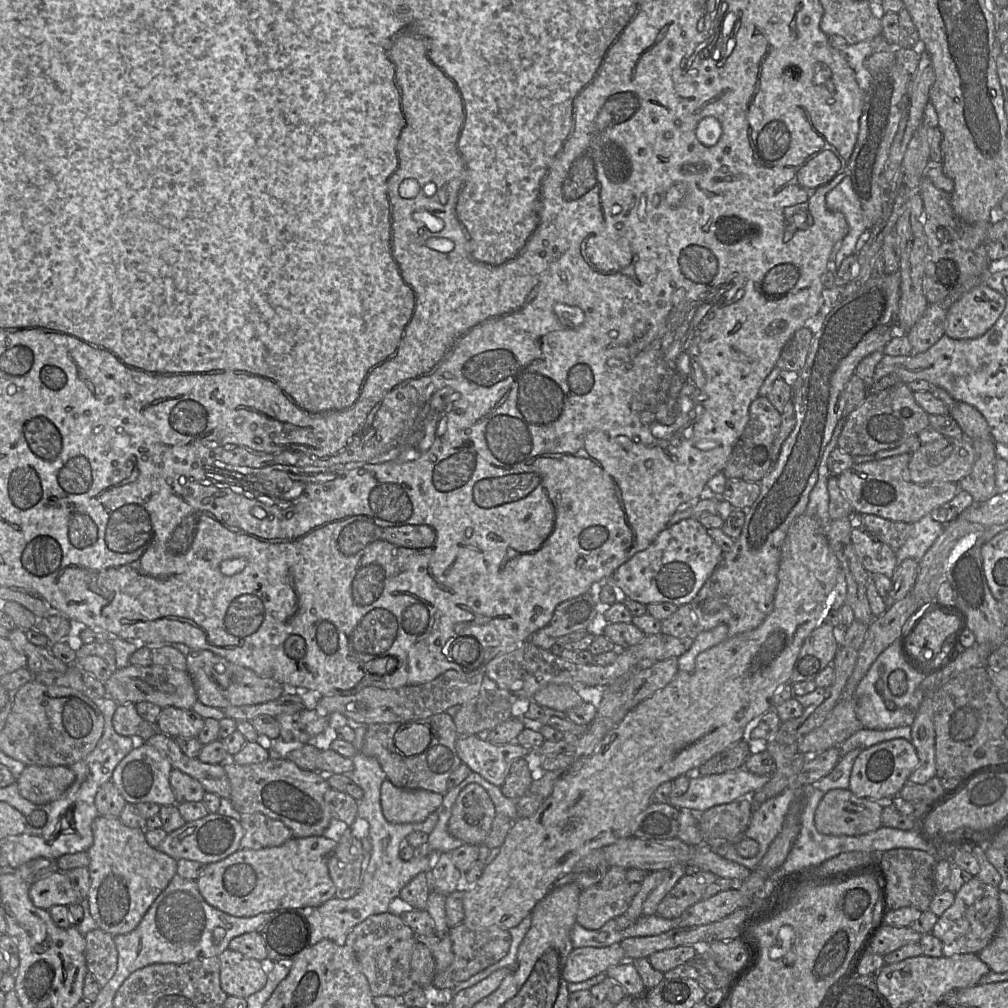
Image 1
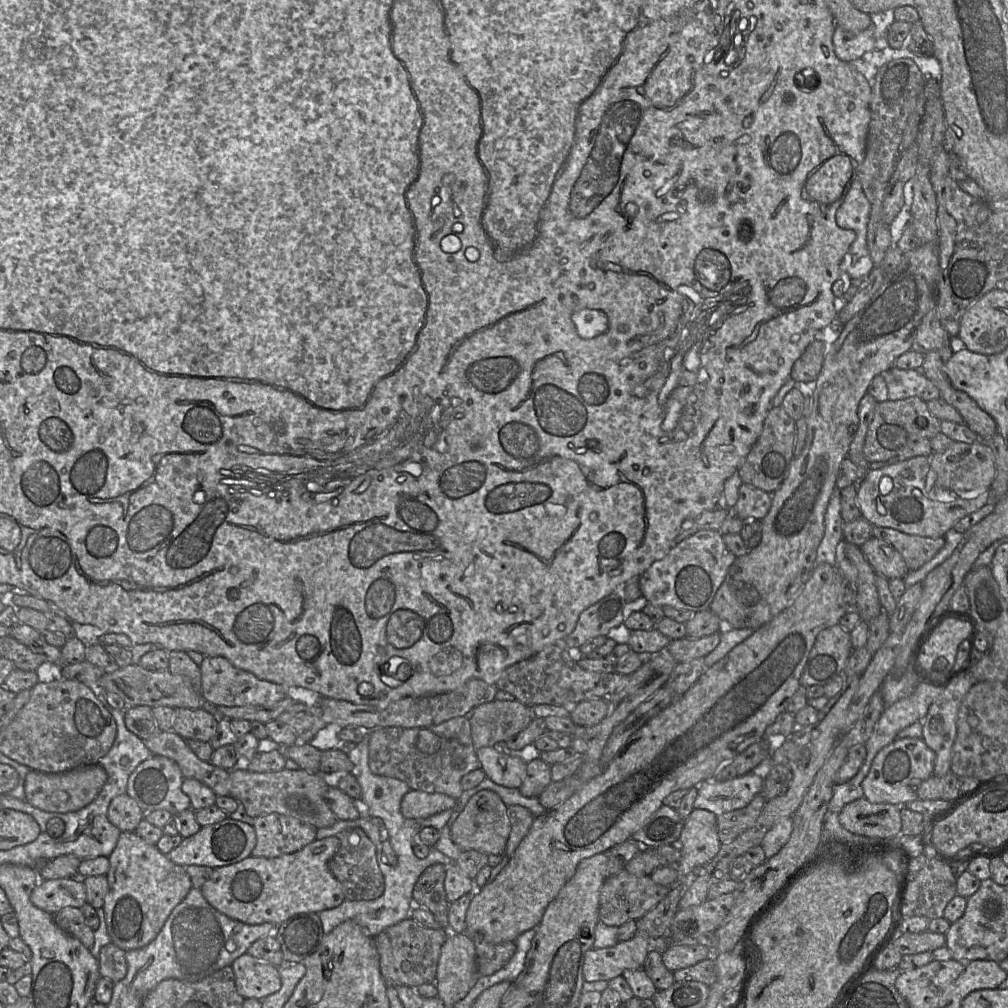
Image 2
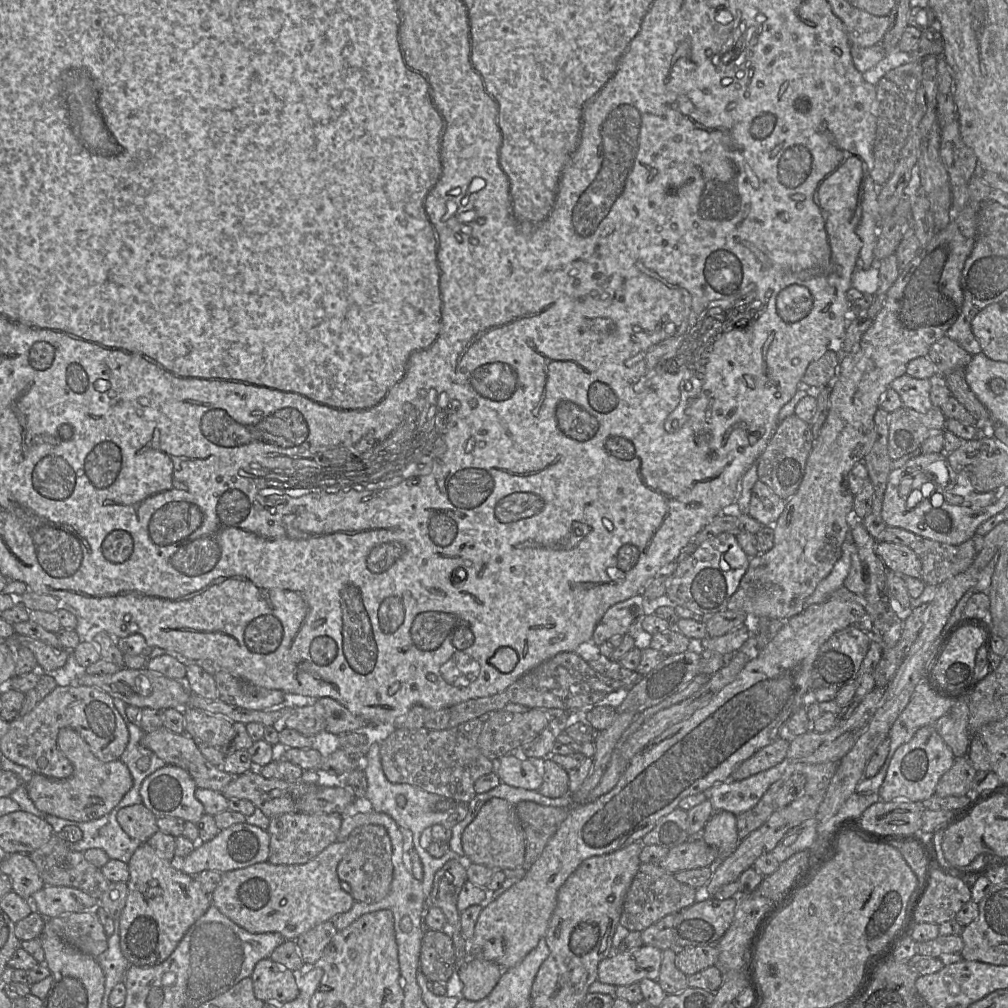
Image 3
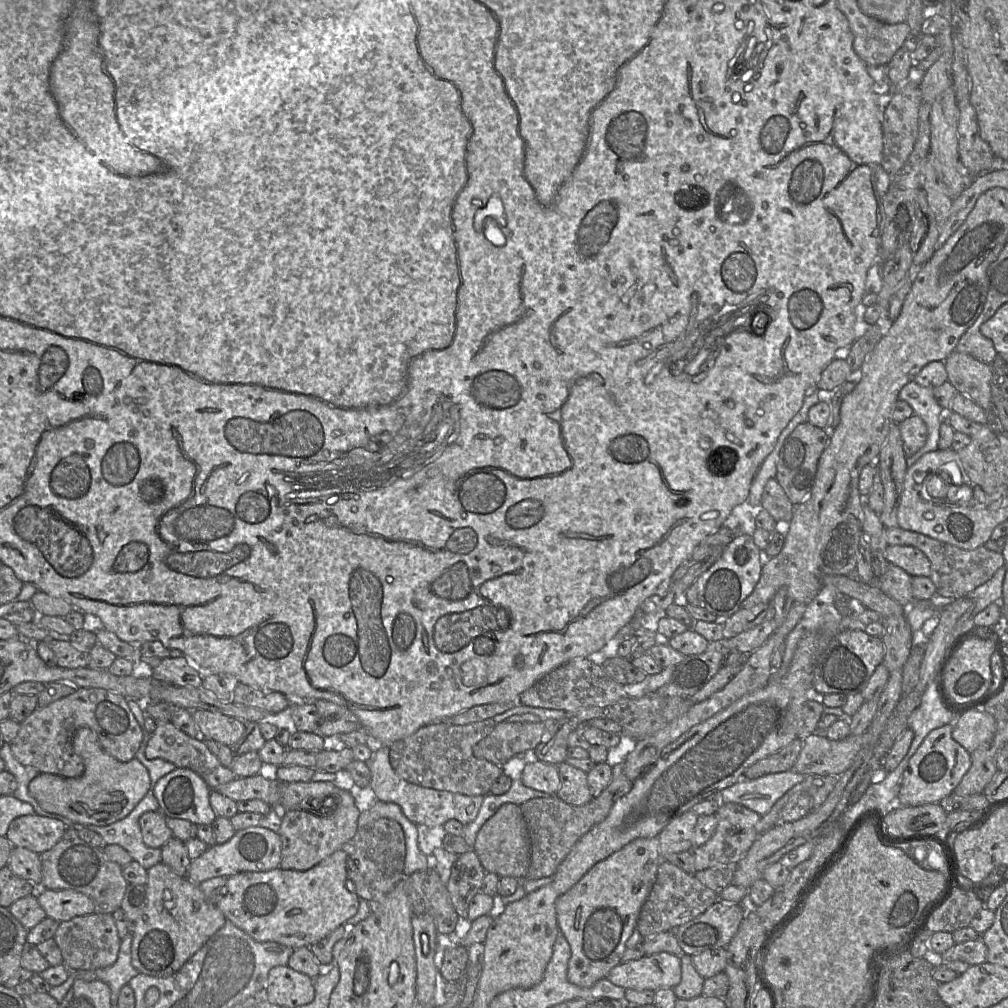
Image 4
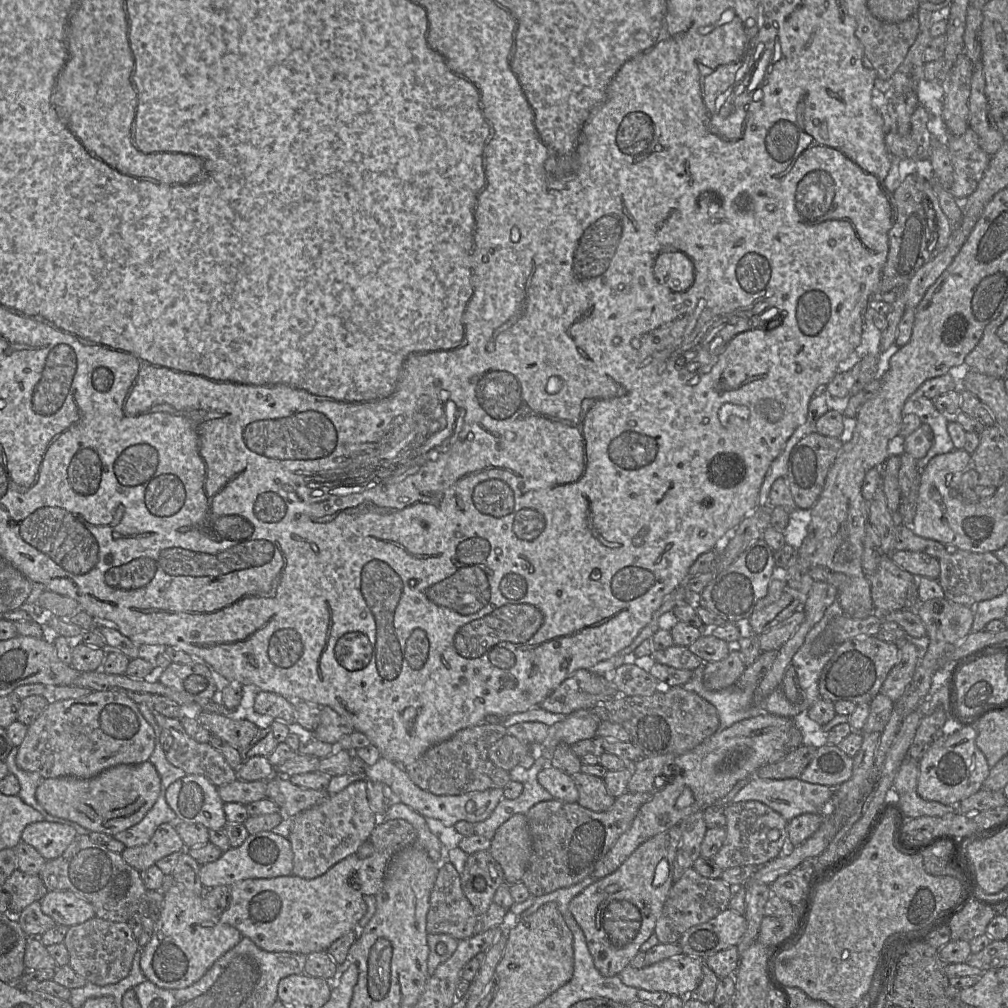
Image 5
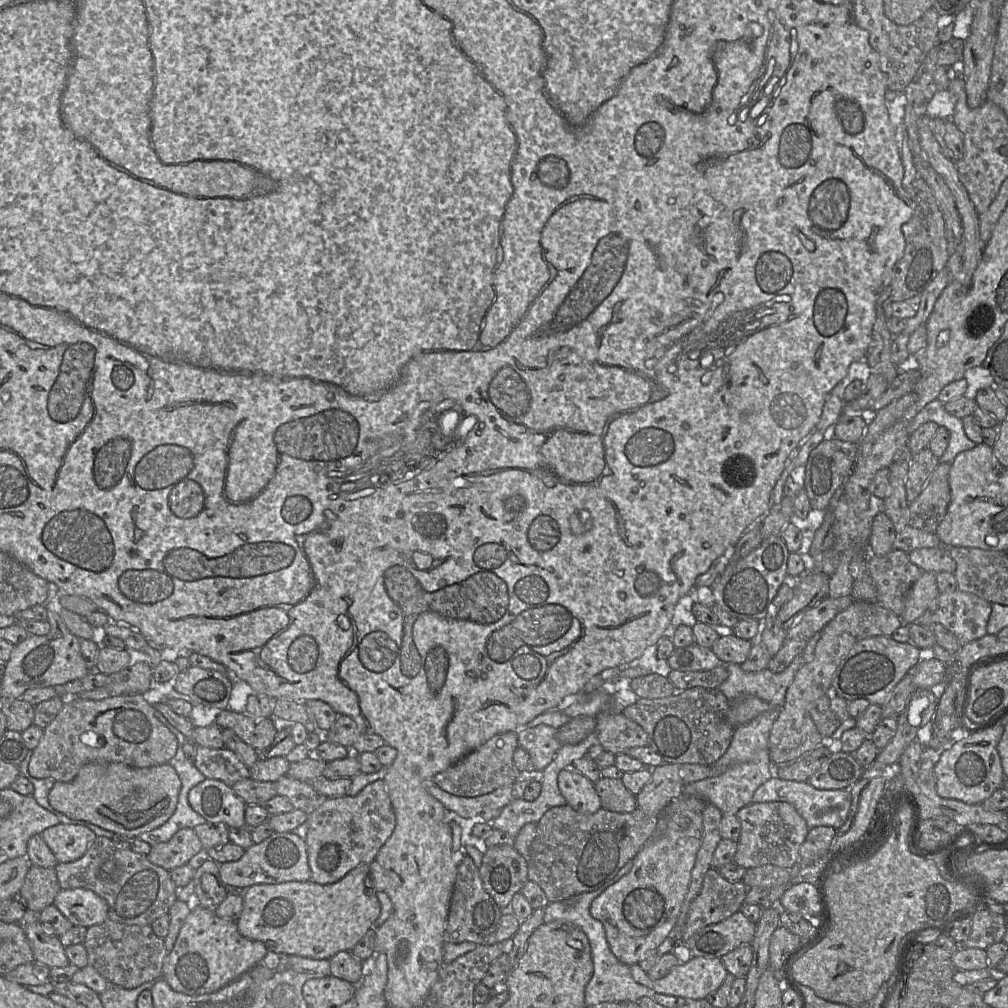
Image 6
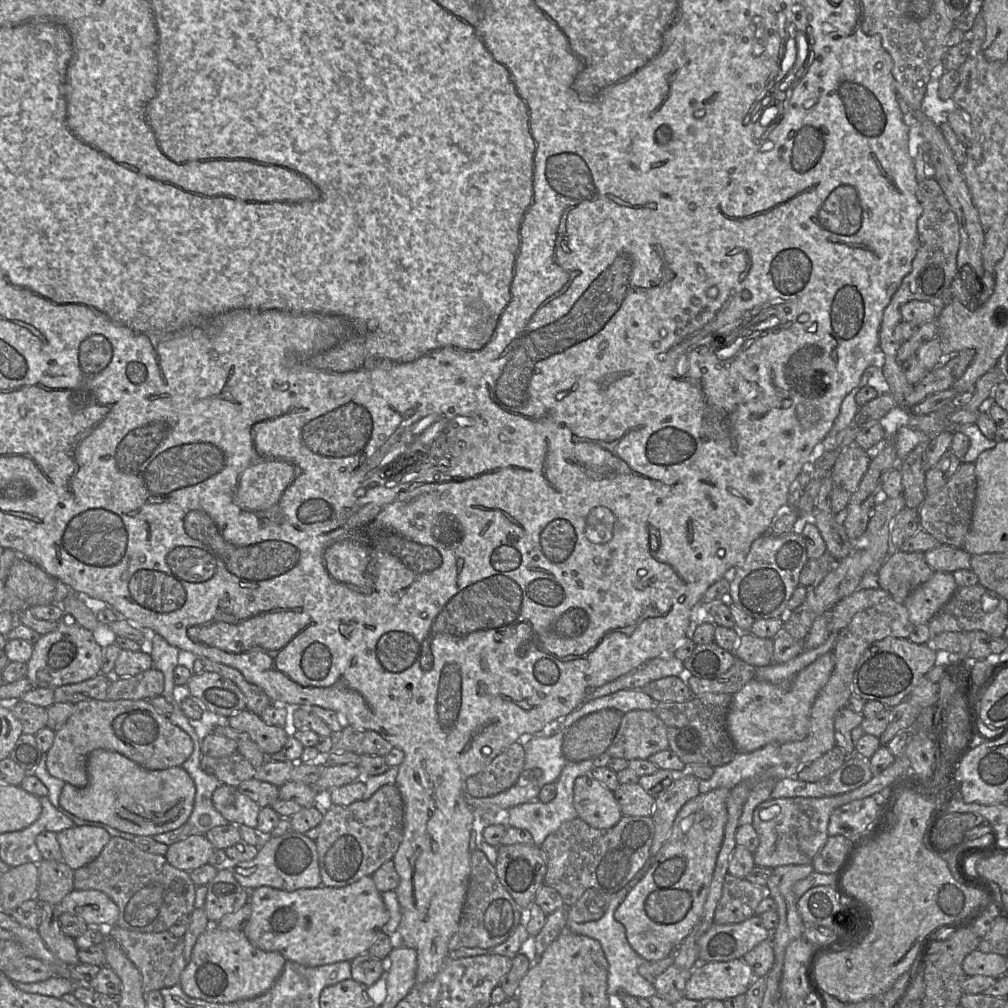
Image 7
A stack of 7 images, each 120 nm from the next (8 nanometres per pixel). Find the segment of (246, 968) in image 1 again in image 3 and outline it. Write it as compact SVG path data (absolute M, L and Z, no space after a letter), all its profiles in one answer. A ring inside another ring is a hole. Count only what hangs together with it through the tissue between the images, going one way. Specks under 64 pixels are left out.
M271 959L260 960L251 979L256 997L264 1002L283 1004L295 1000L299 995L296 973Z

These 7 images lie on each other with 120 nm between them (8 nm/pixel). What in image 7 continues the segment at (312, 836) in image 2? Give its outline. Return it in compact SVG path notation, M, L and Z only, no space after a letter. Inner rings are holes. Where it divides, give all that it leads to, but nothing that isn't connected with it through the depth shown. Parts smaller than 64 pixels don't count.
M395 784L380 787L369 799L349 805L333 805L327 810L318 826L319 835L315 841L322 884L328 887L343 887L364 876L372 876L384 863L392 860L404 833L404 803Z

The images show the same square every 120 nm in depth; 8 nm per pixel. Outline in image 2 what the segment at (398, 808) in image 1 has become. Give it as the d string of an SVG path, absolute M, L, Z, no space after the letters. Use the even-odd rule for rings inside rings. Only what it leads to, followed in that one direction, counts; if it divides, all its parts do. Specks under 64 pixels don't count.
M410 790L400 804L402 815L407 819L426 819L442 811L452 809L457 800L441 793Z

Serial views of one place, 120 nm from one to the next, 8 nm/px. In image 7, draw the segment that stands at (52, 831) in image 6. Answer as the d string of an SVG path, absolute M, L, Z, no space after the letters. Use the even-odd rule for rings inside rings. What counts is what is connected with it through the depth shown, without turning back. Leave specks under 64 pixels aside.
M75 826L56 835L63 862L73 870L97 858L111 839L106 830L92 826Z

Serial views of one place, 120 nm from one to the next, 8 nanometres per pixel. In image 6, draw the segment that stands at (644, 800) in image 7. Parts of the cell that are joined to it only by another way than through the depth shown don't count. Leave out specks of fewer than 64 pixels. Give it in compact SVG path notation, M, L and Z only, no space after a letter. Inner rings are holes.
M602 777L594 783L594 786L603 809L618 813L628 813L638 809L636 795L624 786L621 779Z

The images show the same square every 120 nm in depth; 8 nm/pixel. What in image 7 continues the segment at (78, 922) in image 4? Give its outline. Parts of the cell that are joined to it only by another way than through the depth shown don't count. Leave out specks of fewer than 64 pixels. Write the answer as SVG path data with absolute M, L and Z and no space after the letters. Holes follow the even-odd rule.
M118 924L115 925L98 925L90 926L96 927L105 937L112 937L125 952L127 957L135 964L142 976L142 984L145 993L151 990L161 990L163 988L170 988L179 984L181 974L187 965L184 957L184 941L183 937L174 937L168 931L163 932L136 932L125 929Z

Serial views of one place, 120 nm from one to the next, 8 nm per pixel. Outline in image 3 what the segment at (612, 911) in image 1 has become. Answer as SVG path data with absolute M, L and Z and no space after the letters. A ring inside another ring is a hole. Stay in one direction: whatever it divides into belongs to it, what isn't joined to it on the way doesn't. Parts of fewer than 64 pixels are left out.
M642 864L625 896L619 924L629 931L643 931L663 917L679 913L701 898L701 891L678 882L659 865Z

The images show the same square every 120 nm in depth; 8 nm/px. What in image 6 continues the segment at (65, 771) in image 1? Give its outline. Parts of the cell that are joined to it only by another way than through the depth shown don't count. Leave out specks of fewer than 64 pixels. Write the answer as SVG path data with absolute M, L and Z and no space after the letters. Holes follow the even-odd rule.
M94 761L82 766L71 782L56 781L48 801L70 819L90 822L126 837L138 837L163 825L174 814L180 789L180 778L169 764L137 768L119 762Z

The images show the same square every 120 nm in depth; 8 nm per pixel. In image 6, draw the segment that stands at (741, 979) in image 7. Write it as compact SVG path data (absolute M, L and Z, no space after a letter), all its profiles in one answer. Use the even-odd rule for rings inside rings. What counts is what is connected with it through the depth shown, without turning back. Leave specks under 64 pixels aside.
M686 954L678 956L681 963L661 979L651 980L646 972L640 971L638 964L630 966L631 975L637 983L652 989L655 993L678 996L686 1000L705 1000L723 984L729 975L720 958L693 957Z

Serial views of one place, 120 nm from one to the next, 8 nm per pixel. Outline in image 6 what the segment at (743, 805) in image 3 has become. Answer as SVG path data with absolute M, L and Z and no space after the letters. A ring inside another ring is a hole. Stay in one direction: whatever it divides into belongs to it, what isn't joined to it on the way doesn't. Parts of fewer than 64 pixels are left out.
M773 777L763 783L753 795L753 803L757 802L787 802L795 807L806 820L809 828L827 826L841 828L849 818L852 795L849 790L826 790L812 786L808 782L783 780Z

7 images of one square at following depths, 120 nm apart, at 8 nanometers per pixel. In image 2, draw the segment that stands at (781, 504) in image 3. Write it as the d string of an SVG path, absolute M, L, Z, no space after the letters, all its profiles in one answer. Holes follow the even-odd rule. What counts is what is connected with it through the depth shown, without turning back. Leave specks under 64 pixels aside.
M741 484L736 505L733 507L742 520L761 521L772 503L772 493L749 484Z

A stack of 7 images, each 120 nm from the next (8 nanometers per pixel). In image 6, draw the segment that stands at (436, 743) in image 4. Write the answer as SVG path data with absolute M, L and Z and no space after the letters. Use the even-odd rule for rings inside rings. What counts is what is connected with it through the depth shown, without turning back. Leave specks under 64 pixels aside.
M515 732L497 734L447 769L437 773L432 781L443 791L460 797L476 797L511 785L517 781L519 774L513 762L517 747L519 743Z

